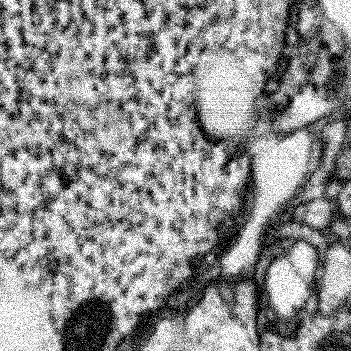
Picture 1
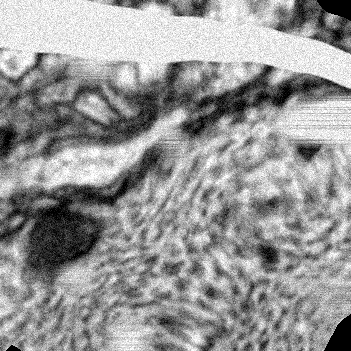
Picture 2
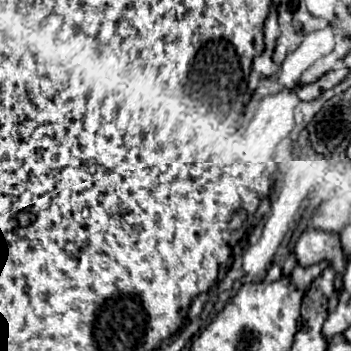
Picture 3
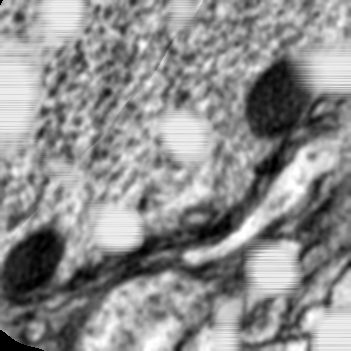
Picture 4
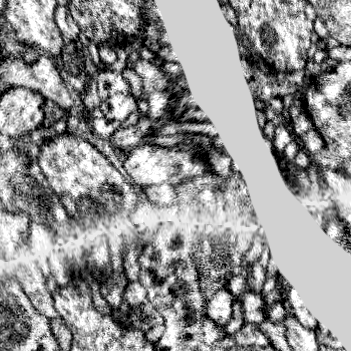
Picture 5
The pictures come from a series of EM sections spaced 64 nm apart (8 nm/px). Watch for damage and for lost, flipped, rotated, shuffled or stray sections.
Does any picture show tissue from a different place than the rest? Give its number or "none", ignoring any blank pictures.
5

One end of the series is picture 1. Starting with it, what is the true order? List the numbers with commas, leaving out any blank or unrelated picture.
1, 2, 4, 3

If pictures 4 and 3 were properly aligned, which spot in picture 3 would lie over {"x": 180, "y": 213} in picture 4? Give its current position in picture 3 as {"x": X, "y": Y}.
{"x": 224, "y": 227}

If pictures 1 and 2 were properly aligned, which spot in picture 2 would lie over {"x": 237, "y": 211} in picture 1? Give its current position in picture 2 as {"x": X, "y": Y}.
{"x": 151, "y": 164}

